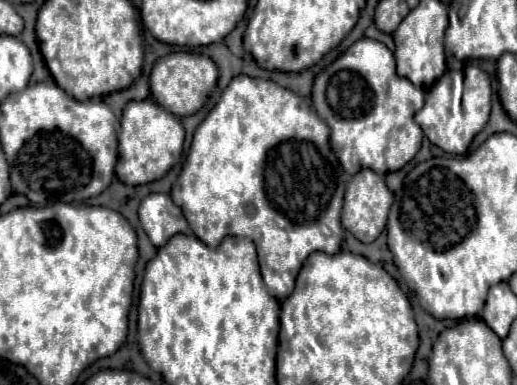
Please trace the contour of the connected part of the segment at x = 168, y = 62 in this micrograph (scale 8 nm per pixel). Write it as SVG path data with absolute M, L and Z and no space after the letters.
M183 51L169 53L161 57L151 71L153 101L177 117L187 117L197 113L215 85L217 85L215 63L209 57L197 55L197 53L183 53Z

